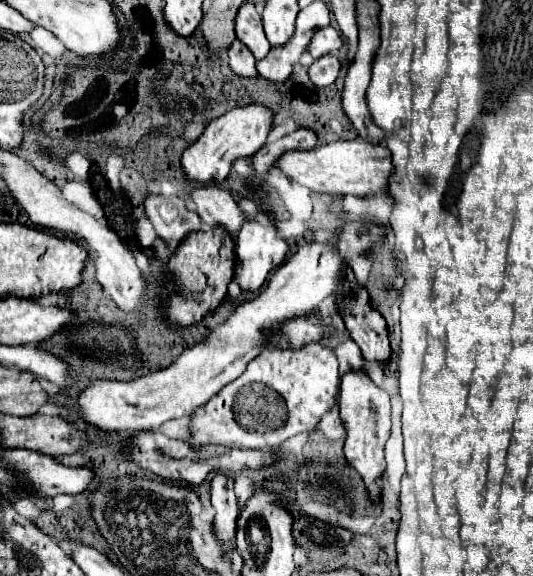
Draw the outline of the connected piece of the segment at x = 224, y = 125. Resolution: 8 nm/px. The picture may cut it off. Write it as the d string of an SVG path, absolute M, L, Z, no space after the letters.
M251 104L243 108L233 108L227 114L213 120L205 128L205 132L183 152L183 170L189 176L189 180L211 182L211 180L227 178L231 164L237 158L253 156L265 144L273 128L273 116L275 112L271 108L261 104Z

